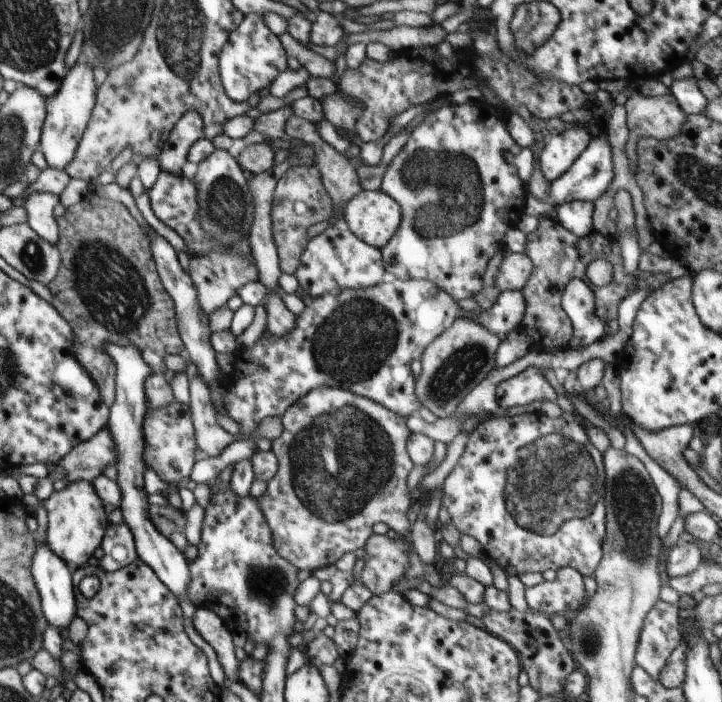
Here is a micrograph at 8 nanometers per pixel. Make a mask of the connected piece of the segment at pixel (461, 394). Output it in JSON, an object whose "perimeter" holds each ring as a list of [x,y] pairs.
{"perimeter":[[[460,315],[422,352],[422,372],[416,377],[414,385],[418,402],[438,419],[453,415],[460,402],[488,376],[490,370],[496,368],[494,354],[500,344],[499,336],[488,332],[482,324]]]}

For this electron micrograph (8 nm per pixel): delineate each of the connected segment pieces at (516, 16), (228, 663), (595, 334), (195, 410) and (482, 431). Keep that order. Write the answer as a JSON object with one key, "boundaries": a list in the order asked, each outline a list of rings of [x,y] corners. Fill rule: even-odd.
{"boundaries":[[[[546,1],[522,3],[516,7],[511,20],[514,44],[524,54],[542,46],[558,28],[561,14],[558,8]]],[[[199,608],[192,617],[192,623],[202,639],[214,648],[218,661],[225,671],[227,683],[239,682],[242,684],[242,680],[238,678],[240,662],[234,654],[232,634],[225,622],[211,610]]],[[[576,277],[566,285],[562,308],[573,326],[569,350],[590,346],[606,334],[606,324],[596,316],[594,290],[584,278]]],[[[196,374],[190,384],[190,416],[194,425],[196,444],[212,458],[220,456],[226,446],[238,440],[228,433],[216,420],[215,408],[210,400],[210,388]]],[[[542,412],[523,413],[520,416],[498,416],[480,423],[470,434],[462,458],[455,464],[455,469],[446,477],[443,484],[443,497],[441,504],[448,510],[451,516],[451,524],[454,524],[462,535],[470,535],[481,545],[488,558],[500,563],[504,572],[510,574],[510,568],[514,568],[516,574],[526,572],[544,572],[551,568],[557,571],[564,566],[570,566],[580,572],[582,576],[592,577],[596,567],[602,558],[603,540],[605,529],[605,490],[606,472],[604,470],[603,454],[596,449],[586,435],[586,429],[575,422],[567,422],[562,417],[548,417]]]]}

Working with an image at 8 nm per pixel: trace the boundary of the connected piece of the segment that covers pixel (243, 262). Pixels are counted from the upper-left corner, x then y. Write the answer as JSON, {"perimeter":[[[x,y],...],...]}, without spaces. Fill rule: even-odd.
{"perimeter":[[[210,250],[208,254],[190,253],[189,275],[192,277],[198,294],[198,304],[202,312],[210,315],[216,308],[226,305],[229,298],[236,295],[236,292],[246,286],[248,282],[258,282],[258,268],[254,264],[254,258],[246,254],[228,254]]]}

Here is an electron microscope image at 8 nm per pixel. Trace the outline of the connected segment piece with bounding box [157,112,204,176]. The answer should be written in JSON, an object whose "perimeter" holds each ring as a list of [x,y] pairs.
{"perimeter":[[[186,112],[178,124],[172,128],[168,142],[164,144],[157,160],[160,170],[174,174],[183,175],[183,166],[188,162],[188,151],[194,142],[203,137],[204,123],[198,112]]]}

